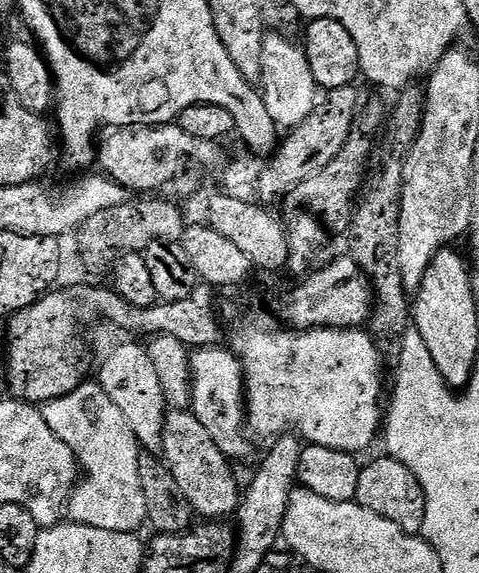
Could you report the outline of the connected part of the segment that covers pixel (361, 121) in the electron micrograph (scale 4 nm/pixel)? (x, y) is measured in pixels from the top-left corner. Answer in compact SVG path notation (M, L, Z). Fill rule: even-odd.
M366 101L359 107L356 119L353 120L352 131L349 139L342 147L342 152L331 160L326 168L322 168L316 175L302 180L300 184L290 191L290 199L296 206L305 206L305 211L315 212L325 227L332 230L347 231L352 223L354 207L358 202L358 195L366 182L366 173L368 160L373 159L374 148L372 152L372 137L377 137L378 131L385 125L386 106L380 102Z

